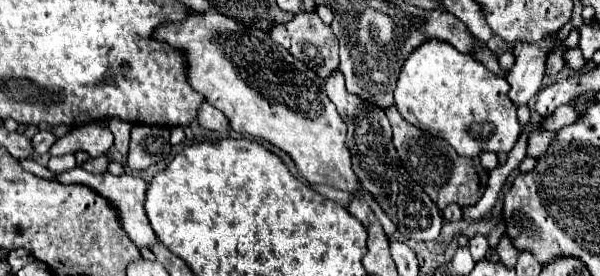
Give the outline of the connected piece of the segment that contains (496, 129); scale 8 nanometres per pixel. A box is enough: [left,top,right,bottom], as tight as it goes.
[395,40,519,156]

